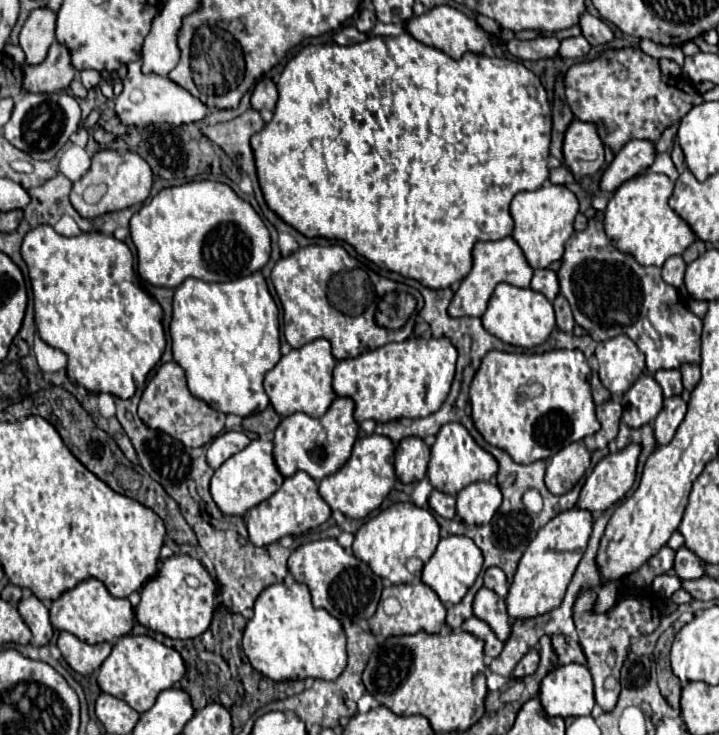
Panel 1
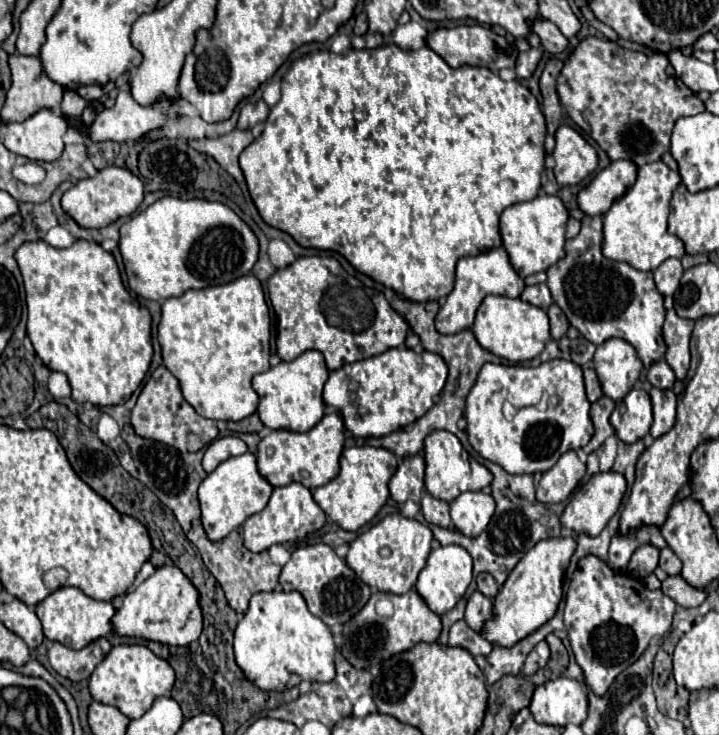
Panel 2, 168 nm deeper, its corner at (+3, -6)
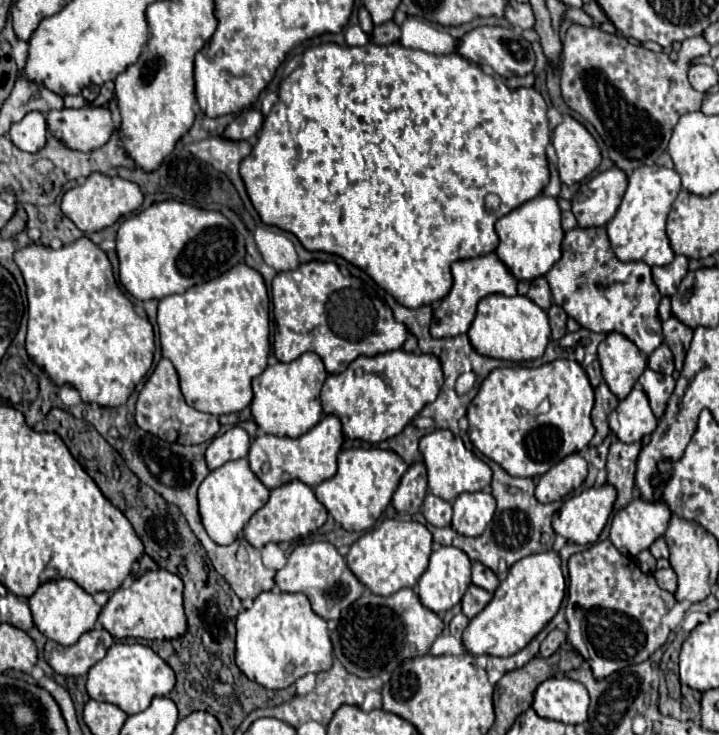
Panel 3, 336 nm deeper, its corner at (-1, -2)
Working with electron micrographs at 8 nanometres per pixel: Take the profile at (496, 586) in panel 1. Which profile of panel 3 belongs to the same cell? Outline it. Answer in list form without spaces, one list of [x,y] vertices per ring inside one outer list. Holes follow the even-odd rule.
[[[472,562],[472,584],[476,584],[476,586],[480,586],[480,588],[484,588],[484,590],[488,590],[490,594],[498,588],[498,578],[496,578],[496,574],[490,570],[490,568],[486,568],[484,564],[480,564],[480,562]]]

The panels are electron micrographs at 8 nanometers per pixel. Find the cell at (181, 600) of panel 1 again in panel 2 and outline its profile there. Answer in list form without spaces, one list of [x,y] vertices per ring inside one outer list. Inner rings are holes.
[[[162,566],[134,592],[124,596],[124,606],[112,618],[114,630],[122,636],[154,640],[170,646],[186,646],[202,634],[200,594],[178,566]]]

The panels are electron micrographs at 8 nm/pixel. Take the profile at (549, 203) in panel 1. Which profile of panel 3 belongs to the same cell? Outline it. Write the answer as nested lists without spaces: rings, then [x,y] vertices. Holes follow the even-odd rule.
[[[540,194],[524,202],[496,222],[496,234],[500,238],[496,256],[508,266],[516,280],[534,280],[538,276],[544,276],[562,256],[560,246],[564,230],[560,226],[560,208],[556,198]]]

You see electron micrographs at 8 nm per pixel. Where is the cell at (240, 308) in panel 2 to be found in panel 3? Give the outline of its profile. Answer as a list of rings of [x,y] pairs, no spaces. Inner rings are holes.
[[[244,262],[232,266],[226,274],[210,282],[192,286],[182,294],[172,294],[158,302],[158,332],[162,356],[174,364],[186,402],[192,408],[214,416],[240,412],[242,408],[250,406],[252,402],[250,382],[254,376],[264,372],[270,352],[268,326],[270,326],[270,300],[264,278]]]

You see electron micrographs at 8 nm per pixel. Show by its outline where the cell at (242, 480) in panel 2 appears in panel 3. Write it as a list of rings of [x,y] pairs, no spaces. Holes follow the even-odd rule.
[[[246,458],[232,460],[224,466],[212,470],[198,488],[200,518],[202,518],[202,524],[208,532],[208,536],[220,546],[232,544],[240,536],[244,526],[248,524],[250,516],[266,504],[268,496],[270,496],[270,490],[256,478],[256,474],[250,470]]]

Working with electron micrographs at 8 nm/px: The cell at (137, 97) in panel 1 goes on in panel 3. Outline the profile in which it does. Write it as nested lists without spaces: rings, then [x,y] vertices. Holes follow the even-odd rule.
[[[62,108],[46,114],[46,124],[52,134],[60,134],[66,148],[92,152],[104,146],[114,132],[112,114],[108,108]]]

